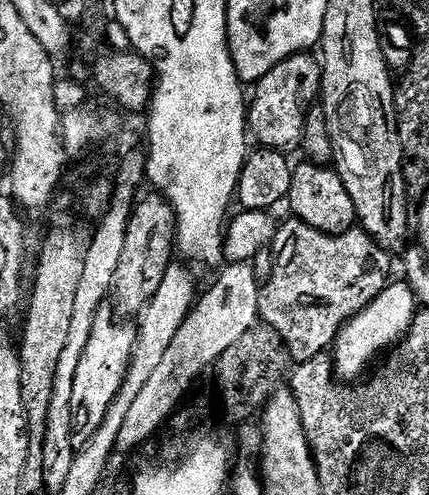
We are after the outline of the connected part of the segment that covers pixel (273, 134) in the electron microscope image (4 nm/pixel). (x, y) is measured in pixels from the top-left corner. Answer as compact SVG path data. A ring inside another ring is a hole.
M302 53L291 56L275 65L266 76L255 84L251 102L247 107L247 127L265 149L286 149L302 142L305 137L305 119L309 108L318 102L321 95L323 63L316 54Z

